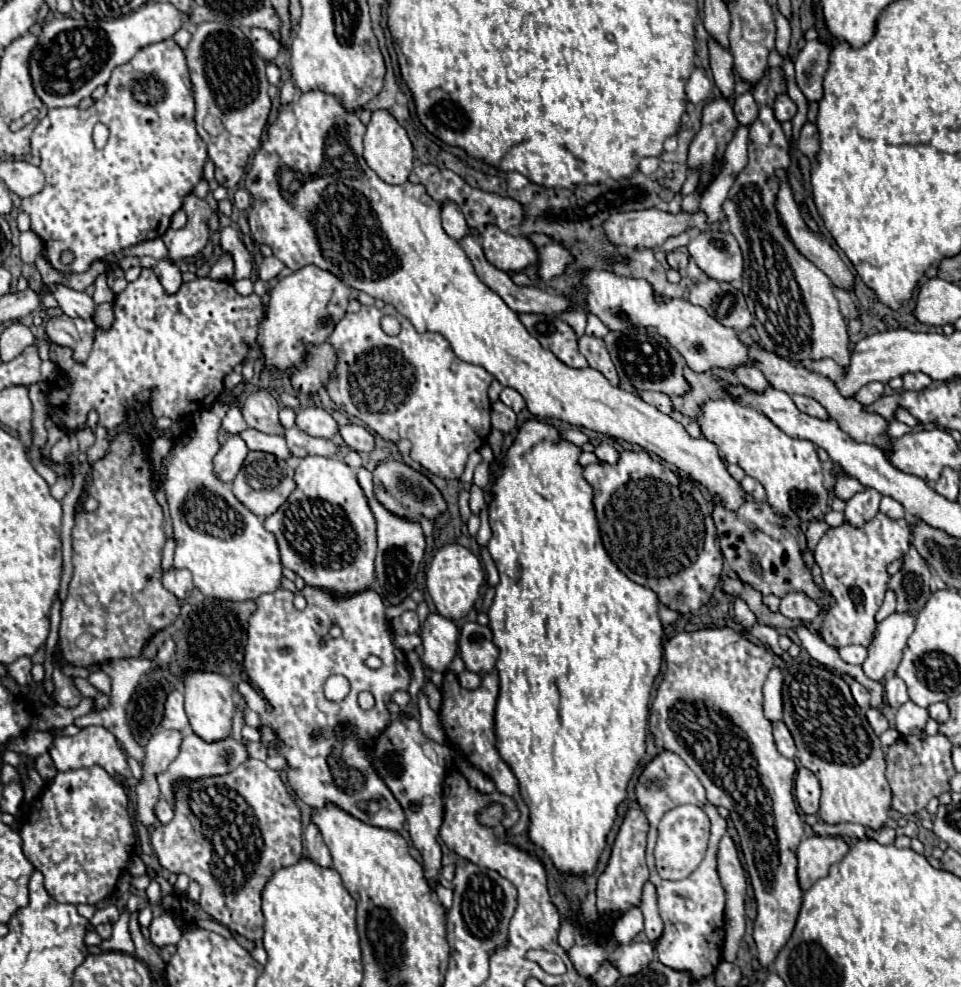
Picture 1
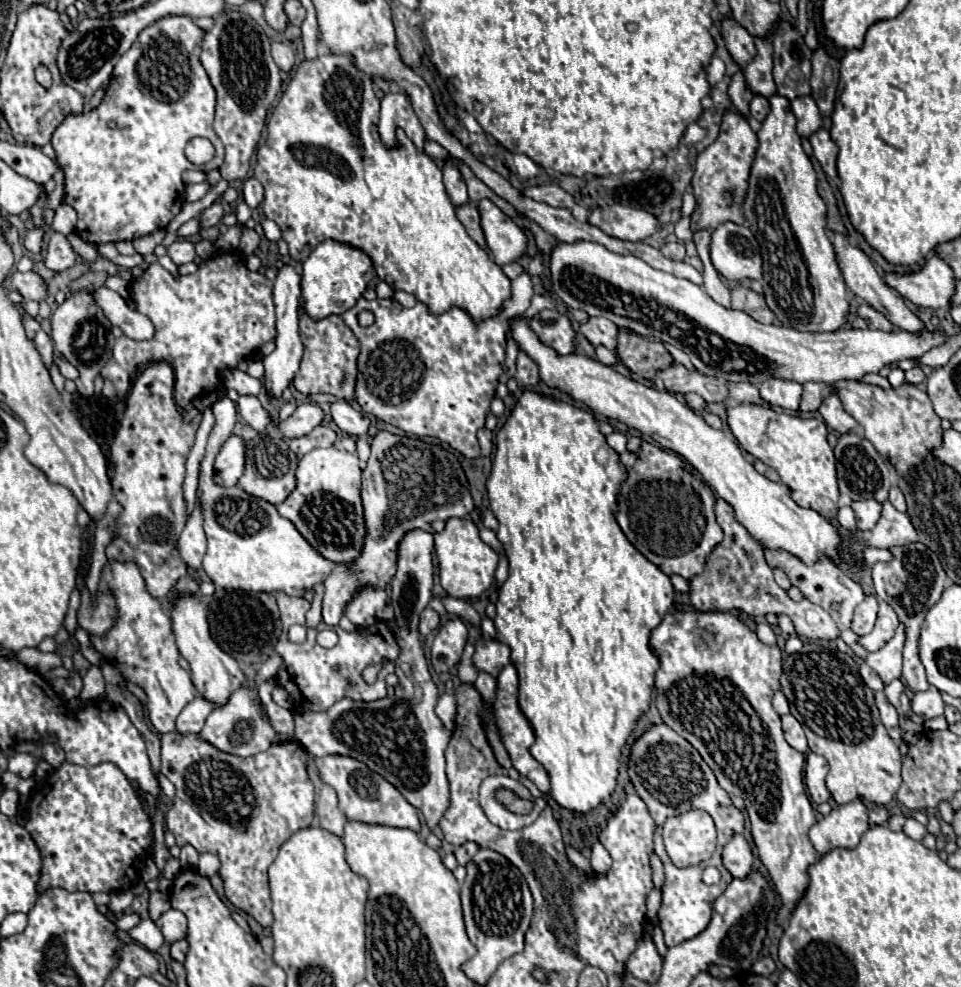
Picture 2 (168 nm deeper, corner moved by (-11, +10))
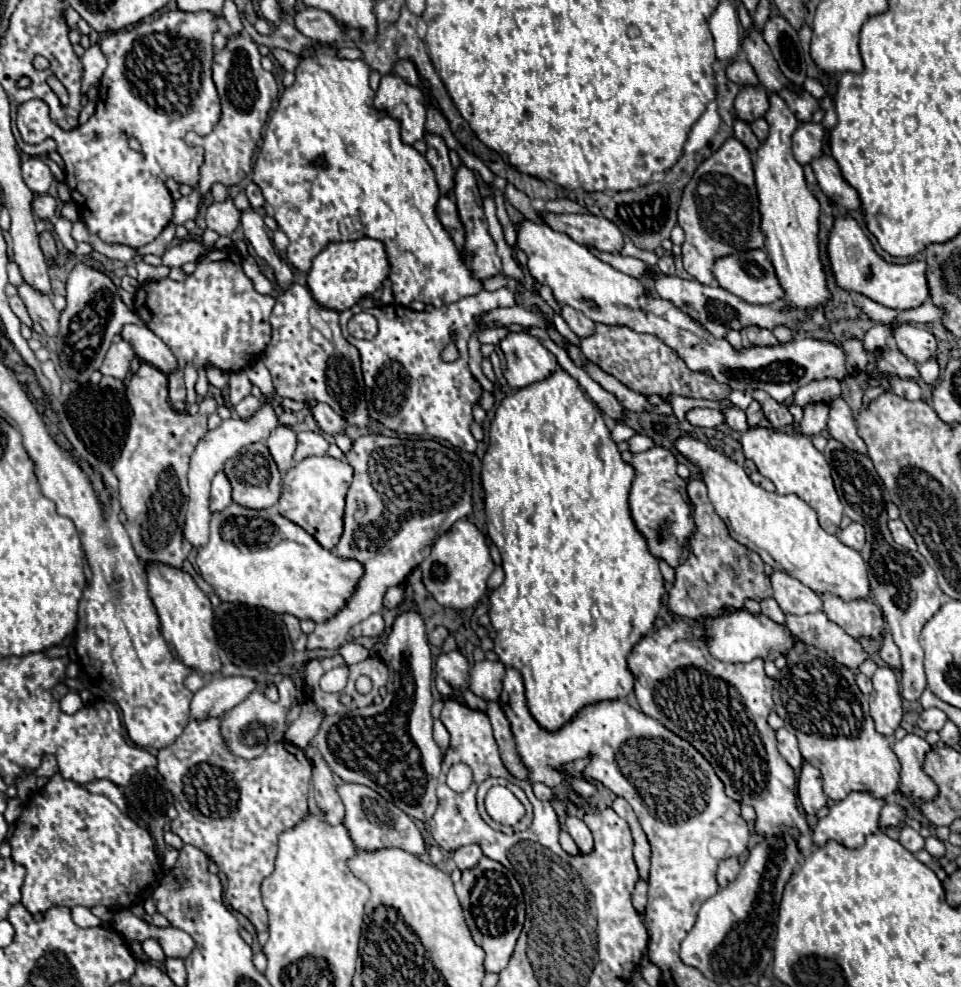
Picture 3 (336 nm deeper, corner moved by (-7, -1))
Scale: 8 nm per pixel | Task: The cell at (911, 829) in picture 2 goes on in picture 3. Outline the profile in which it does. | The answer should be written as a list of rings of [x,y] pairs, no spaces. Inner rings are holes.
[[[903,826],[901,828],[901,838],[899,838],[899,842],[909,850],[909,852],[919,852],[919,850],[923,850],[923,844],[925,844],[925,840],[923,840],[923,836],[917,832],[917,830],[913,830],[913,828],[909,828],[909,826]]]

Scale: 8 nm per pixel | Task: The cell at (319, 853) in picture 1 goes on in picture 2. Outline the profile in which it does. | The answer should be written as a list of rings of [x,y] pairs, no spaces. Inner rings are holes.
[[[321,785],[319,795],[317,795],[317,817],[319,817],[319,825],[335,835],[343,835],[343,827],[345,827],[345,813],[341,813],[339,805],[337,805],[337,793],[331,785]]]

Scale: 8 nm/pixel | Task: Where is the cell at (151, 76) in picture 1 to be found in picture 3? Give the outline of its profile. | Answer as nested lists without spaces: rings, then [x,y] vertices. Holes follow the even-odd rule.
[[[169,10],[165,14],[161,14],[157,20],[153,22],[143,22],[141,26],[137,24],[135,28],[131,30],[119,30],[119,32],[113,32],[109,36],[105,36],[101,40],[101,50],[109,62],[101,82],[99,82],[99,98],[97,98],[97,108],[95,108],[95,114],[87,120],[87,124],[83,126],[77,126],[73,130],[63,130],[63,128],[57,128],[51,118],[49,118],[49,110],[47,110],[47,104],[41,102],[41,100],[29,100],[25,104],[21,104],[21,108],[17,110],[16,125],[25,142],[28,144],[34,144],[34,138],[53,138],[57,142],[57,152],[61,154],[63,162],[65,162],[65,182],[69,186],[69,192],[71,192],[71,200],[77,208],[77,212],[81,214],[89,234],[93,236],[99,236],[105,244],[123,244],[123,246],[129,246],[129,248],[141,248],[149,242],[153,242],[161,232],[163,228],[171,222],[173,218],[173,198],[169,194],[169,188],[167,188],[167,180],[169,178],[177,178],[177,182],[197,182],[201,176],[199,176],[199,170],[203,166],[203,148],[201,146],[195,146],[195,148],[189,148],[185,144],[185,134],[187,132],[197,132],[199,136],[205,136],[213,130],[213,126],[217,124],[217,120],[221,118],[221,104],[219,104],[219,96],[217,96],[217,90],[215,90],[215,84],[211,80],[211,72],[209,72],[209,64],[213,62],[213,32],[217,30],[217,24],[215,24],[215,16],[209,16],[209,12],[197,12],[197,14],[187,14],[187,12],[181,12],[181,10]],[[129,136],[135,136],[141,144],[141,150],[135,152],[129,148],[127,144],[127,138]]]

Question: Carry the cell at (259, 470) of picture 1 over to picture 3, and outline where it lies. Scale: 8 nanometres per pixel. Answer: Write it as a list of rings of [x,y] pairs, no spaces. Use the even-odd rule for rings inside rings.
[[[263,442],[249,444],[241,448],[241,452],[225,462],[225,474],[233,486],[233,500],[245,508],[267,510],[273,508],[281,496],[281,480],[283,474],[279,472],[275,460],[269,454],[269,448]]]

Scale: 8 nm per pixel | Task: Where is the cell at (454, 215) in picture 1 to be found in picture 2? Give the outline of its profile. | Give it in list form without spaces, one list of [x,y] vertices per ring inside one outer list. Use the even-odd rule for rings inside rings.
[[[445,159],[445,163],[443,163],[443,183],[445,183],[445,189],[447,189],[453,205],[463,205],[469,201],[467,185],[453,159]]]

